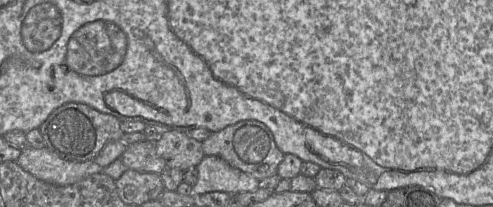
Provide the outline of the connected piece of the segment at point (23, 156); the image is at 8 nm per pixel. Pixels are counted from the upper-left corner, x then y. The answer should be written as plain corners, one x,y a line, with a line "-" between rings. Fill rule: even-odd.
30,146
21,150
16,163
37,179
56,186
71,185
103,172
103,168
94,160
70,161
46,147
37,149

